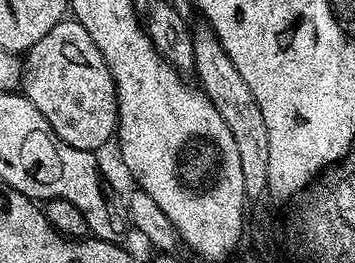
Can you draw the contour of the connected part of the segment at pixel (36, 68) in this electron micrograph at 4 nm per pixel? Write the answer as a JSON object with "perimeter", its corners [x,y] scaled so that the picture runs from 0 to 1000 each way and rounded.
{"perimeter":[[[186,68],[169,76],[155,99],[144,99],[144,114],[132,114],[132,129],[121,129],[121,144],[110,144],[110,160],[99,160],[99,175],[87,175],[82,194],[68,202],[54,335],[99,403],[99,418],[110,418],[110,433],[121,433],[121,449],[138,468],[138,498],[161,513],[177,540],[189,540],[223,570],[265,582],[290,540],[321,529],[330,494],[330,331],[290,205],[279,205],[279,175],[268,175],[268,160],[256,160],[256,129],[245,129],[245,114],[234,114],[234,99],[214,68]]]}

